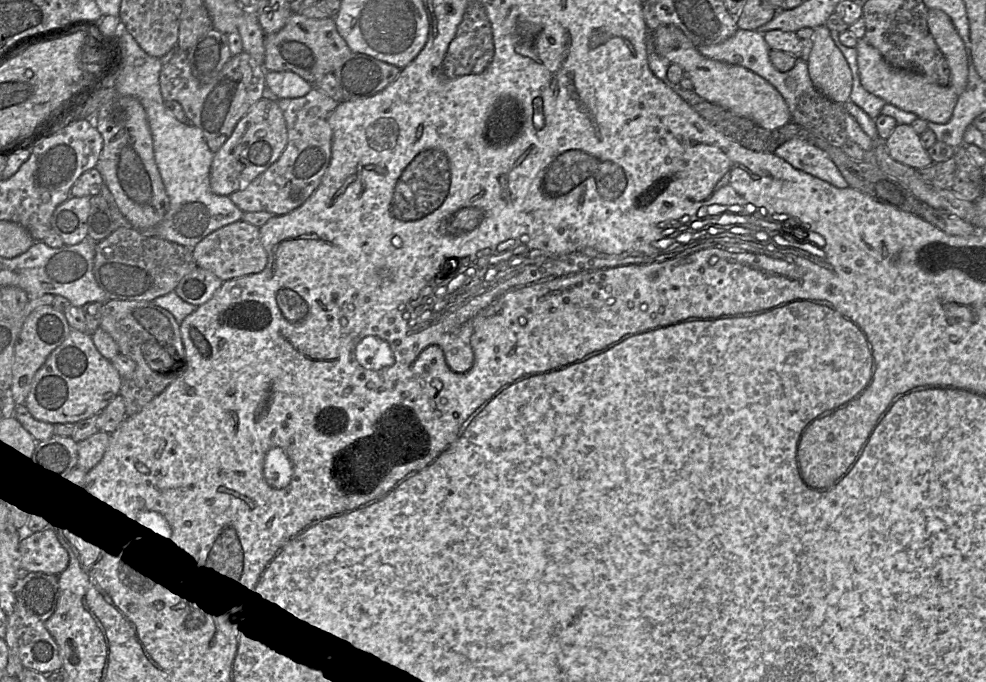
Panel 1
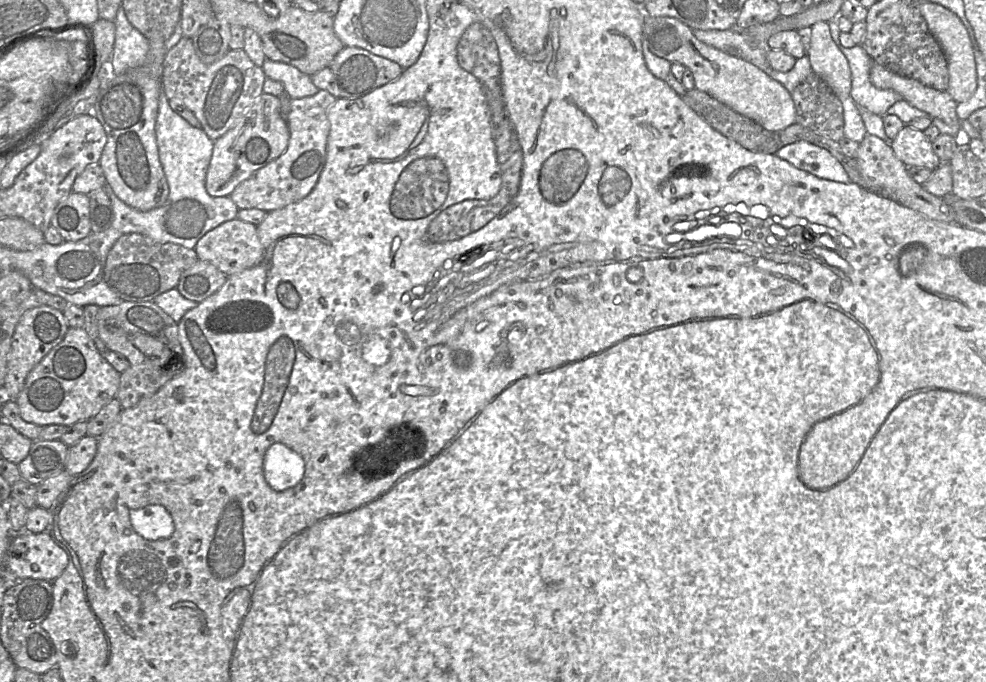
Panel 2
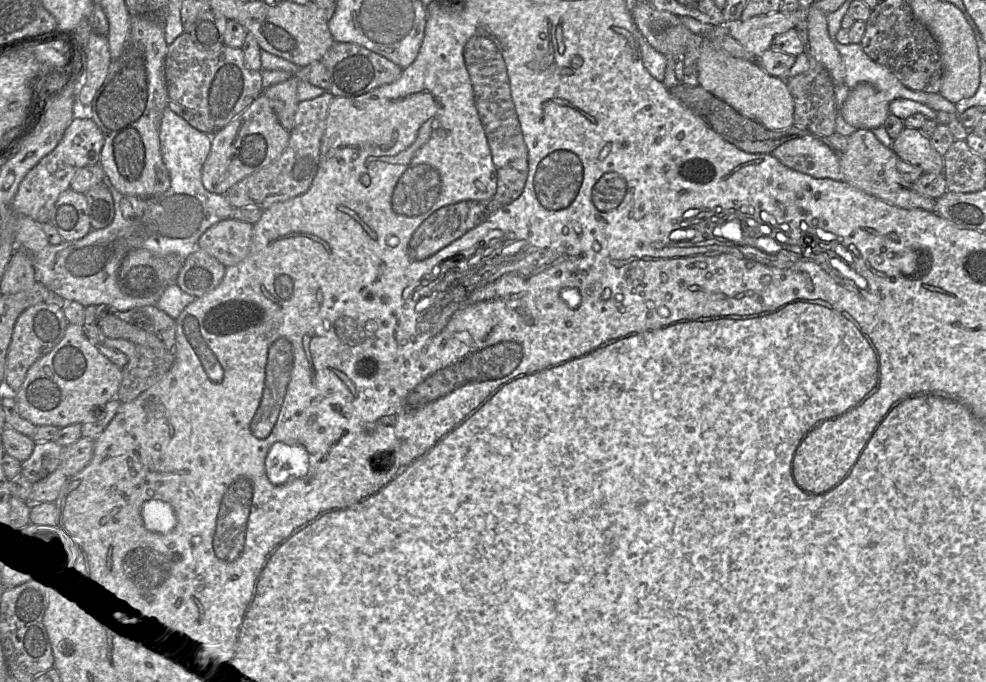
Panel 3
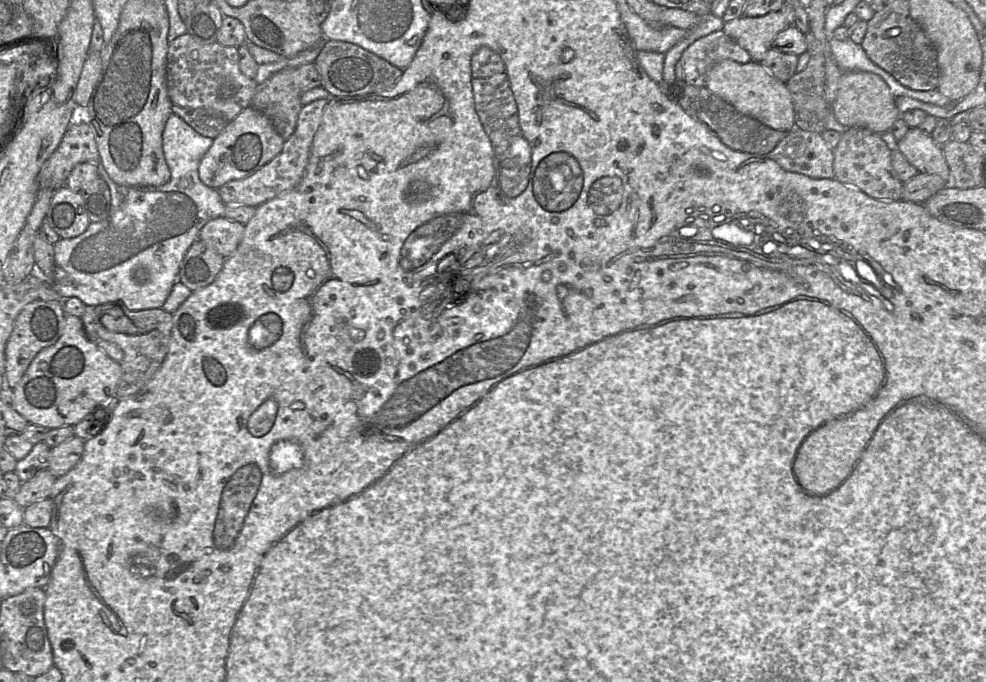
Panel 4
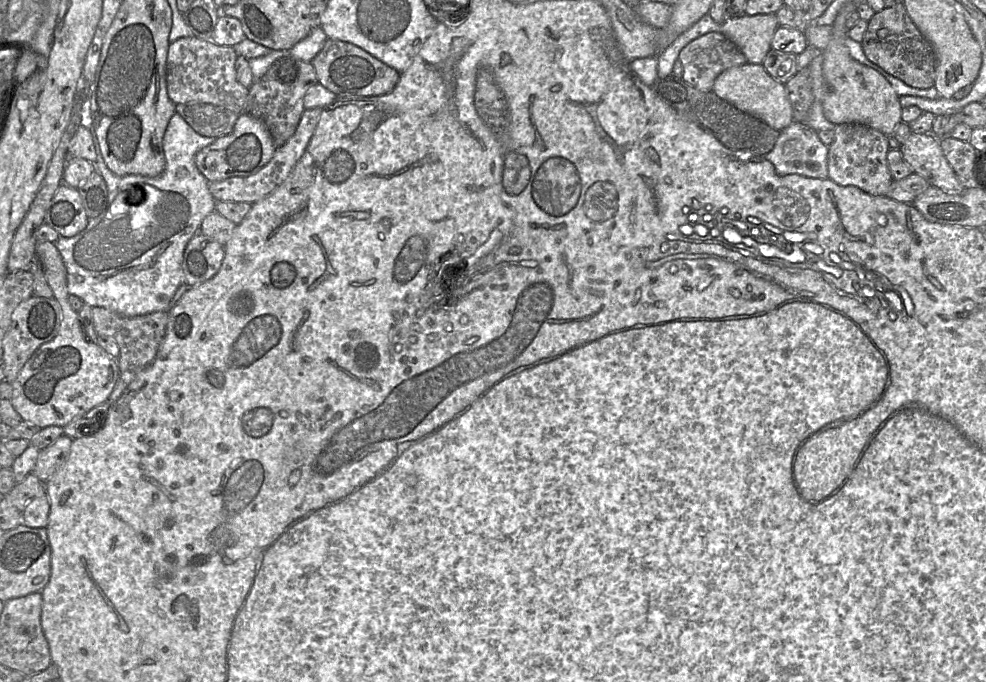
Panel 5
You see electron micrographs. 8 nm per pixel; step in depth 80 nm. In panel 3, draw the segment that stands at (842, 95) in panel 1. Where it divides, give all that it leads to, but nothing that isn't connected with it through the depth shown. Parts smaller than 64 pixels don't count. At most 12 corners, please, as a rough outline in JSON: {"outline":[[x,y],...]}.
{"outline":[[807,11],[807,51],[844,84],[845,67],[829,37],[827,14]]}

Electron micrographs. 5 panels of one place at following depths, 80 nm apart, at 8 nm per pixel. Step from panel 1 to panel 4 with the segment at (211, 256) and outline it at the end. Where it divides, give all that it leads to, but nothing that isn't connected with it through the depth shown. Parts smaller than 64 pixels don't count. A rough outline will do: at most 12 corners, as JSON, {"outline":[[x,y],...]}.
{"outline":[[226,217],[208,221],[199,233],[224,258],[237,249],[245,225]]}

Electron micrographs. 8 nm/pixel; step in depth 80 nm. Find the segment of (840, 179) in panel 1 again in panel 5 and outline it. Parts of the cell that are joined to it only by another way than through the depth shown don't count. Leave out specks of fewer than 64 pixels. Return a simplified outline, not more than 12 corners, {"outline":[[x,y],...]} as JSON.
{"outline":[[803,122],[764,156],[779,175],[827,179],[828,150]]}

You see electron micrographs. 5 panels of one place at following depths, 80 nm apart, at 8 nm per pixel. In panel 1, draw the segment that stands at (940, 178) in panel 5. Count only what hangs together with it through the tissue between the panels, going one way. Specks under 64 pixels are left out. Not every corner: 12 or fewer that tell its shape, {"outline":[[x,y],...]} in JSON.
{"outline":[[911,124],[884,141],[897,162],[919,169],[934,163]]}

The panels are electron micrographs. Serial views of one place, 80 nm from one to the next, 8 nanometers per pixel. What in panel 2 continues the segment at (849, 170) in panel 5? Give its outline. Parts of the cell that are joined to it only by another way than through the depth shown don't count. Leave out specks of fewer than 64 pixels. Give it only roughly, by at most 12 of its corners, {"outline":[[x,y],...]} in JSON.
{"outline":[[867,133],[855,161],[869,191],[954,222],[945,199],[908,175],[889,143]]}

